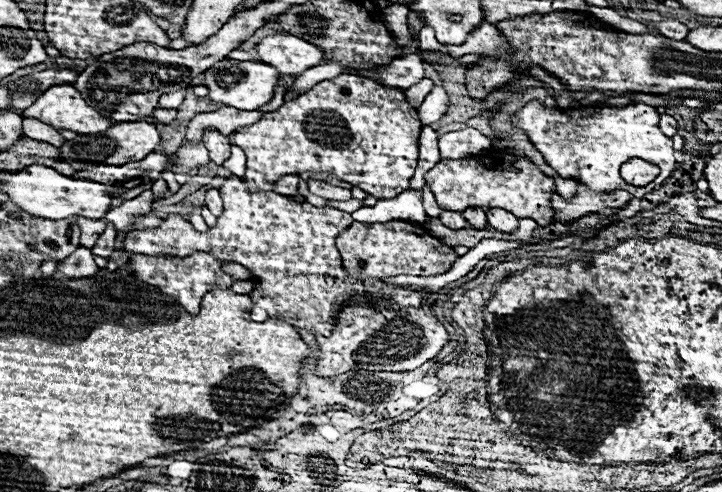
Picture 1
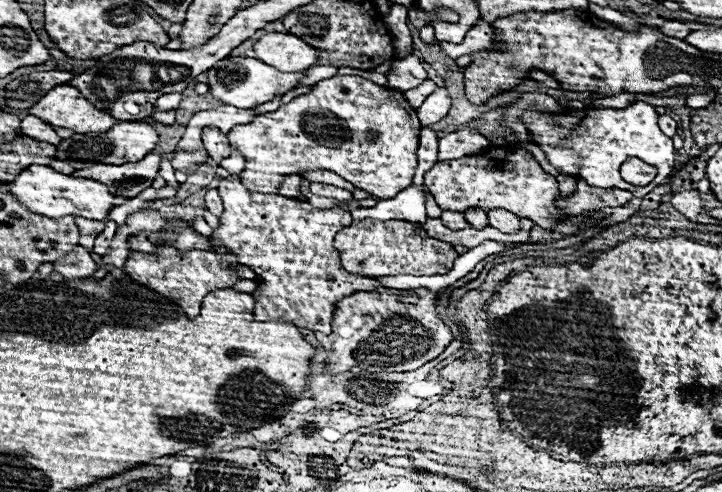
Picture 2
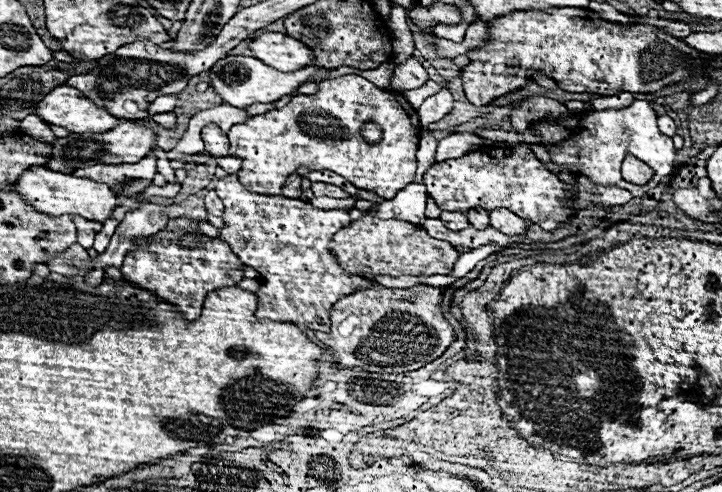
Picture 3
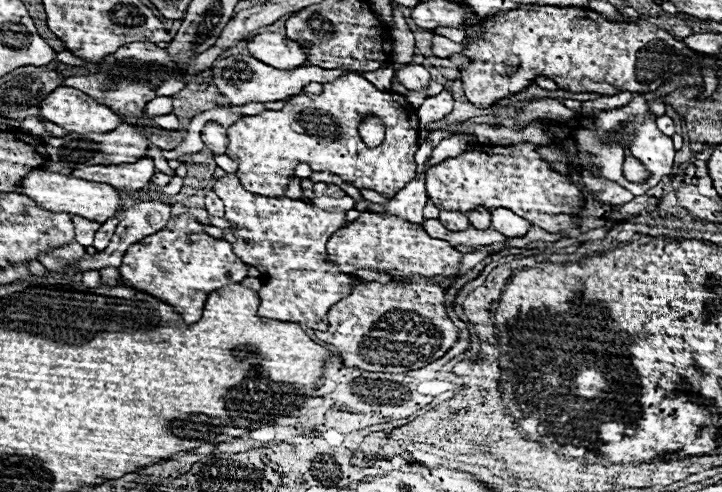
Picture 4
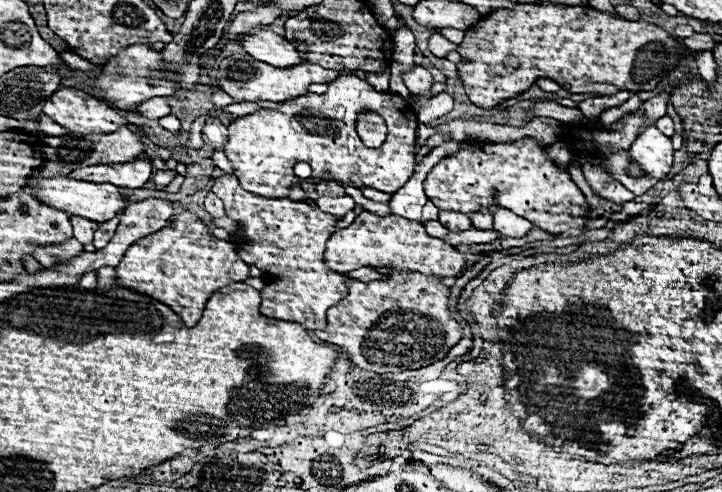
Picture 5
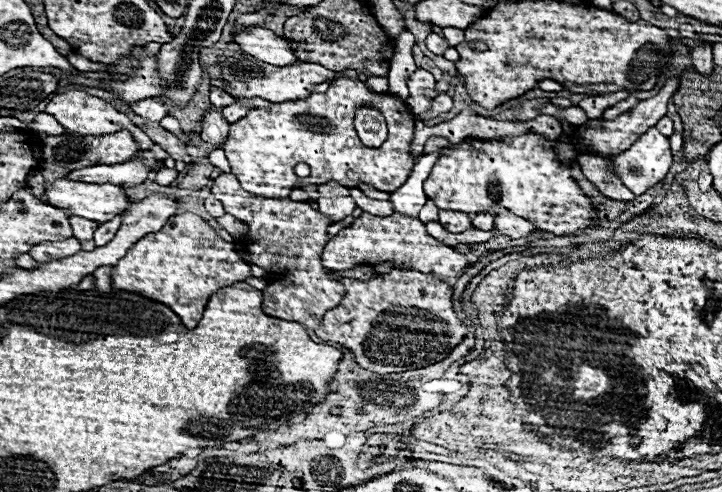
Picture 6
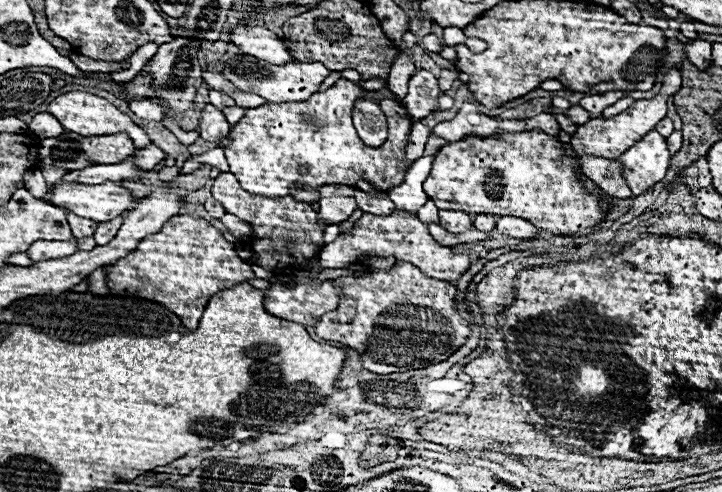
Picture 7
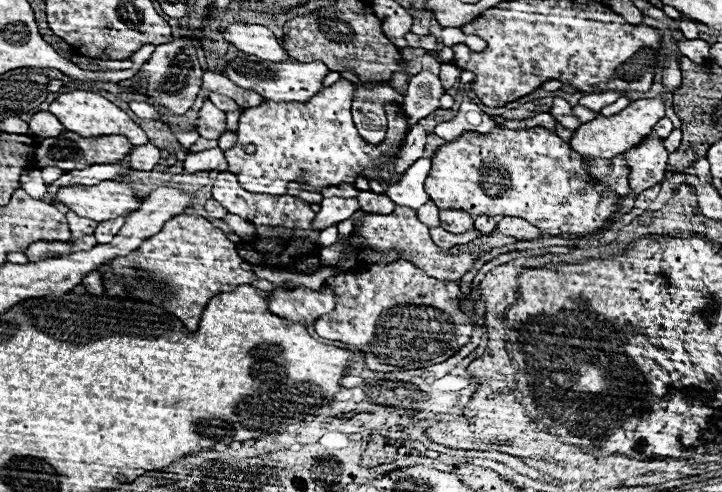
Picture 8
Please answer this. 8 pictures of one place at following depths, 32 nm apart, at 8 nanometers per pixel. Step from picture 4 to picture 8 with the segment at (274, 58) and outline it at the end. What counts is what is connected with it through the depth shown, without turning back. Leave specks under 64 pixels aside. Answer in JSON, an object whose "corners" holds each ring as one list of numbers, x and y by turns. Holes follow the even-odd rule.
{"corners":[[234,22,234,24,228,24,222,34,226,42,234,44,244,54,254,54,270,62,288,60,288,54,282,48,280,40,274,38,274,34,266,26]]}

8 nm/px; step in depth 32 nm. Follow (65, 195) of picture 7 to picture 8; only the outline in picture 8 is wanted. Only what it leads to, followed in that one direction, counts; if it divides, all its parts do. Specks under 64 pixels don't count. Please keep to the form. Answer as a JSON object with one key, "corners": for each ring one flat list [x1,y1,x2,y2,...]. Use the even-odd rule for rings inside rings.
{"corners":[[104,180,96,186,68,186,60,188,56,202,66,204,78,216,92,218,96,222,114,220,140,208,142,198,126,182]]}

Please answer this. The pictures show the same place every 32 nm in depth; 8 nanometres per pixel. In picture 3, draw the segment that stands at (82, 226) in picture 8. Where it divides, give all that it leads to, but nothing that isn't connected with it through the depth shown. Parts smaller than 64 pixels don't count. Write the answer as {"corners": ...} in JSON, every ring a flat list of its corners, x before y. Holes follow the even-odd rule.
{"corners":[[72,218,74,224,76,224,76,230,78,230,78,244,82,244,84,248,92,248,94,244,94,236,96,232,100,230,100,222,92,222,92,220,86,220,86,218]]}

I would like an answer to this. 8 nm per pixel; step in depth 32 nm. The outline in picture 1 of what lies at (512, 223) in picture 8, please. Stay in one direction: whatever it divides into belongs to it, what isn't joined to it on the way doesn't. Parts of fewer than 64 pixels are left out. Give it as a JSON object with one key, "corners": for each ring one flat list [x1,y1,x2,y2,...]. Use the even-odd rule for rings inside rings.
{"corners":[[492,208,486,212,488,216,488,224,500,232,508,232,512,234,516,228,518,228,518,218,514,214,508,214,506,210,500,210,500,208]]}

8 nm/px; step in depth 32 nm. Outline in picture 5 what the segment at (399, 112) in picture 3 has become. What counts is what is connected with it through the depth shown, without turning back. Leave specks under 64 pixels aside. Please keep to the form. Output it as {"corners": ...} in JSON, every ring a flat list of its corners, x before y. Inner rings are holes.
{"corners":[[338,76,328,84,324,94,306,94,282,102,278,110,262,108,234,120,232,126,228,126,224,152,234,164,234,176,238,176,242,188,264,198,284,198,284,188,298,184,298,176,294,174,298,162,308,162,314,178,330,174,334,180,352,184,354,188,370,186,392,194,392,190,398,190,408,182,408,176,412,176,416,166,416,126,416,114,412,114,412,108,404,98,376,92,358,76],[360,110,376,110,386,120,388,136,380,148,366,148,358,138,356,114]]}

